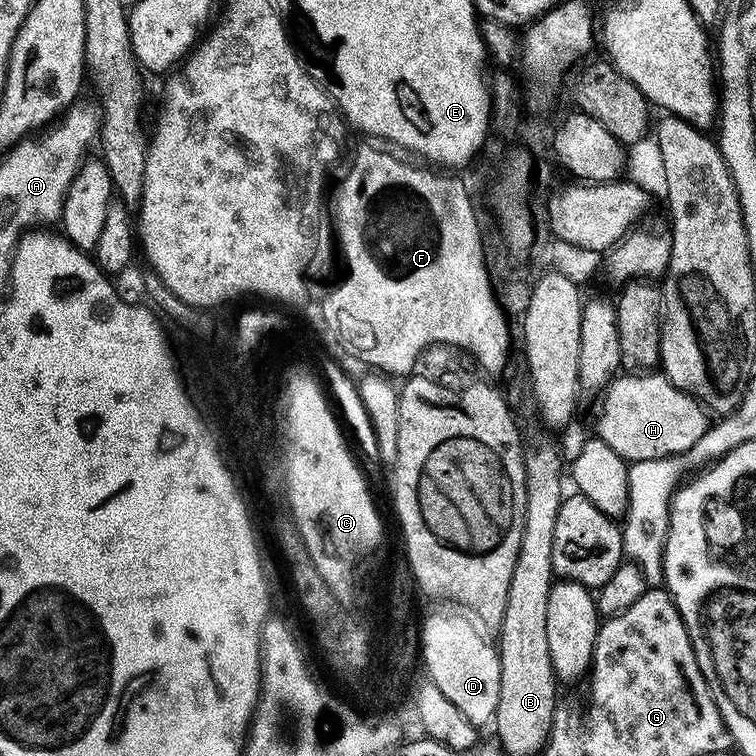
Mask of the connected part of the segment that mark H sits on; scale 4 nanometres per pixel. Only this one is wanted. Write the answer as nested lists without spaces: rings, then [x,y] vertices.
[[[656,370],[617,375],[604,389],[602,399],[595,435],[627,462],[682,455],[691,450],[710,426],[704,405],[675,388]]]

